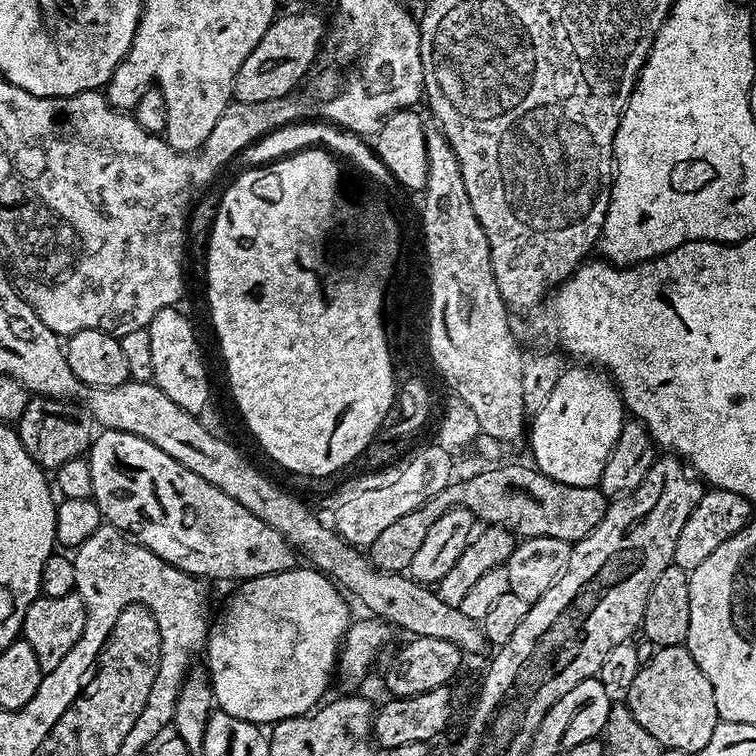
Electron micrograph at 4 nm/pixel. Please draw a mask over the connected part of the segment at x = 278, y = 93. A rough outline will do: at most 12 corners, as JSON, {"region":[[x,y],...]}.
{"region":[[316,12],[277,15],[234,78],[235,103],[292,96],[326,40]]}

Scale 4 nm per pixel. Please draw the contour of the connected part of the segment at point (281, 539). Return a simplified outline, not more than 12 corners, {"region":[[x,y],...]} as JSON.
{"region":[[97,431],[105,521],[186,574],[243,582],[297,553],[154,442]]}

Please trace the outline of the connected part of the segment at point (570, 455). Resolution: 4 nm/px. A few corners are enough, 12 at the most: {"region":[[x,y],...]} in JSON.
{"region":[[565,367],[531,417],[531,463],[594,488],[626,422],[620,391]]}

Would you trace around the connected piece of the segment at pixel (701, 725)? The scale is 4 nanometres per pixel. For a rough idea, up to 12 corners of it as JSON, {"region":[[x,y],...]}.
{"region":[[687,647],[656,648],[627,706],[661,747],[698,754],[721,723]]}

